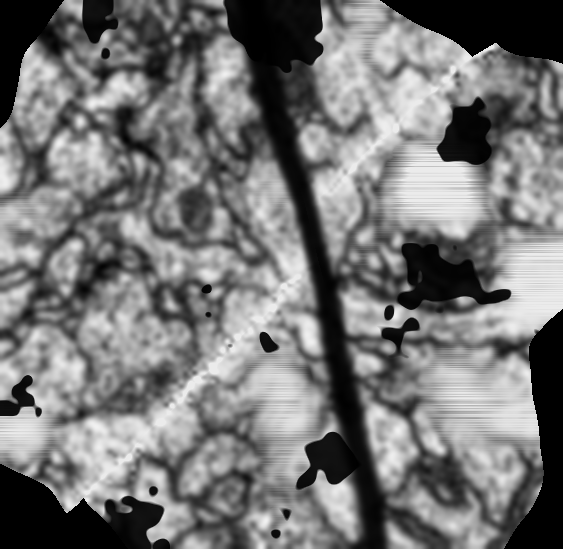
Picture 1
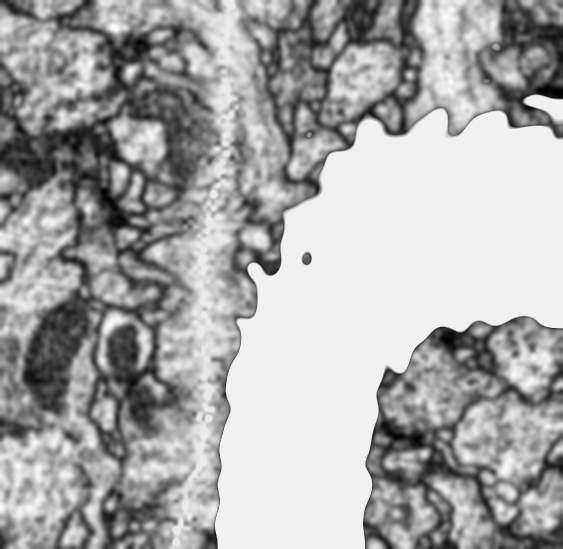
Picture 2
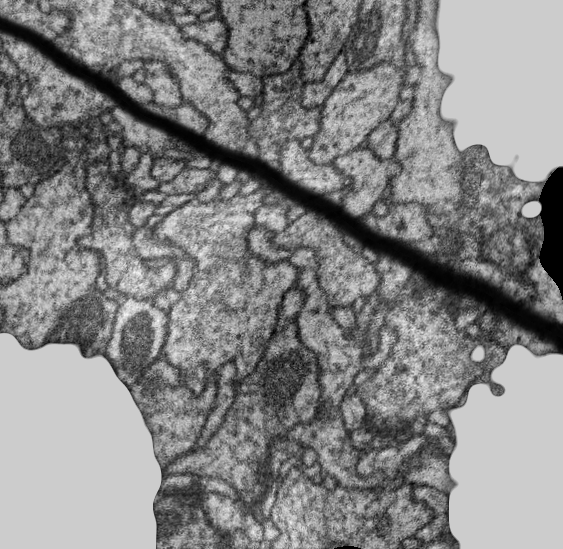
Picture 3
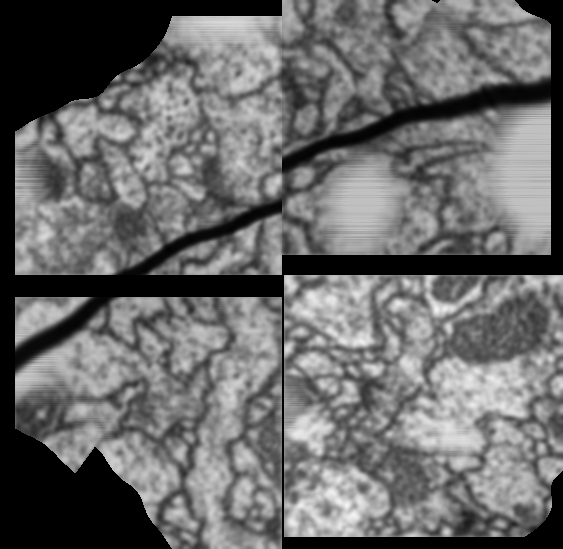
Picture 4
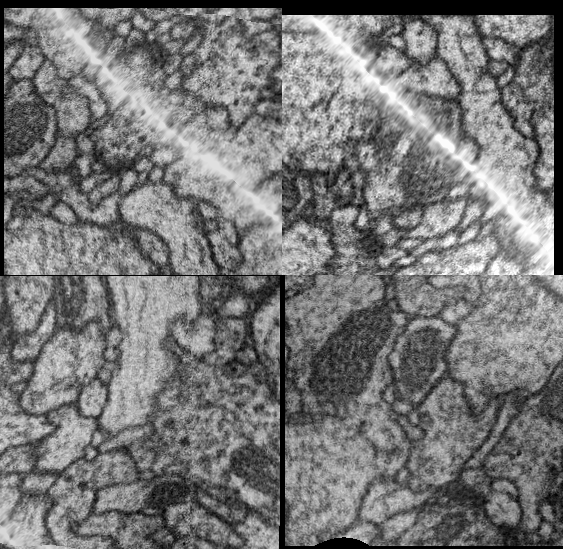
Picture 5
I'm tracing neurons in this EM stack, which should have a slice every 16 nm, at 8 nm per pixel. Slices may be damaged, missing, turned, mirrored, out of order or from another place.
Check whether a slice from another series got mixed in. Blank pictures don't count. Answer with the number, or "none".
none

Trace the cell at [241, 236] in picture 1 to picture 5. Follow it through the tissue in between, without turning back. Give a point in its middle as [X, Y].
[24, 67]

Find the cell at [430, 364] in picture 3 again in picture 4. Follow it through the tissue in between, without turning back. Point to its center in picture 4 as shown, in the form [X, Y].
[255, 135]

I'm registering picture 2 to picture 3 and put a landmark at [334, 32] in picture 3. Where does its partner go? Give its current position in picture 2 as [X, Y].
[336, 0]

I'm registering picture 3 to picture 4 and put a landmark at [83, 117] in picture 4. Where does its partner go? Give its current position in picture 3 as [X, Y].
[562, 305]

